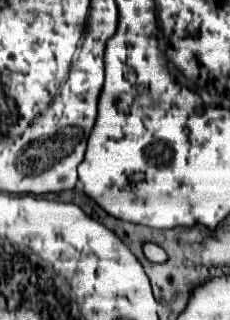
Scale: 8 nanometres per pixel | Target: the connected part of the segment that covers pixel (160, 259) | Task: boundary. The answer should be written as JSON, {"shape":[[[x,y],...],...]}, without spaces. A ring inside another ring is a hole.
{"shape":[[[145,243],[143,245],[143,251],[145,251],[145,257],[149,261],[153,261],[153,263],[165,263],[169,259],[167,253],[159,245],[153,245],[153,243]]]}

